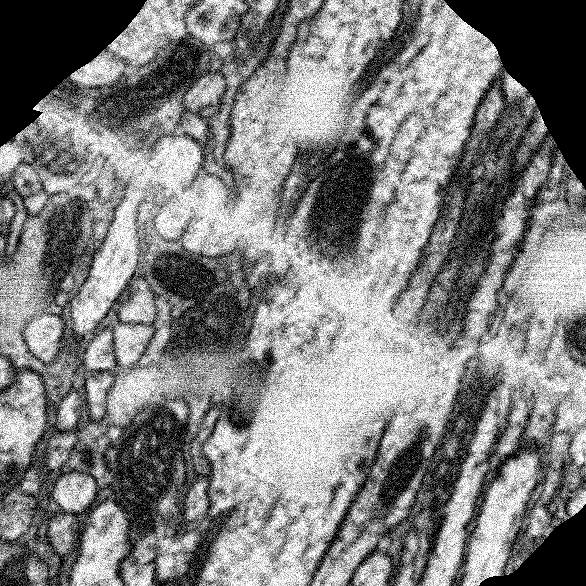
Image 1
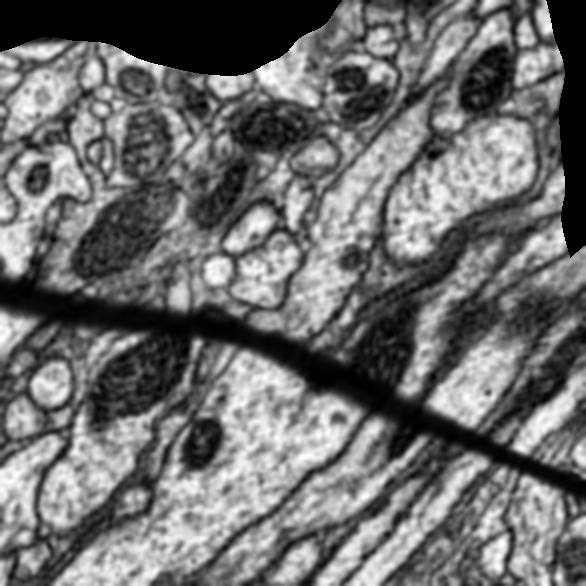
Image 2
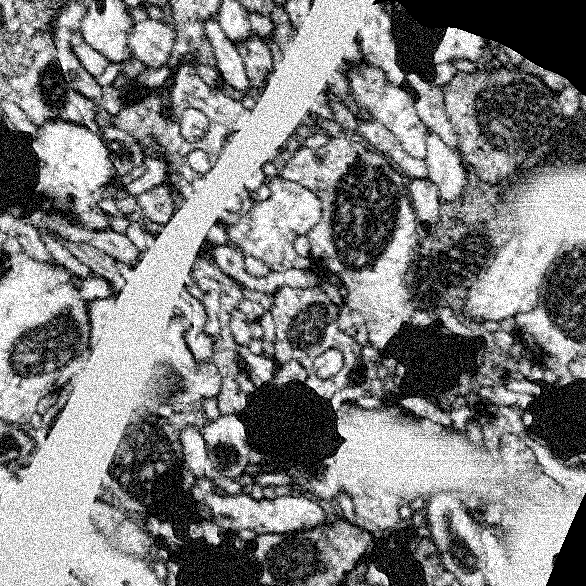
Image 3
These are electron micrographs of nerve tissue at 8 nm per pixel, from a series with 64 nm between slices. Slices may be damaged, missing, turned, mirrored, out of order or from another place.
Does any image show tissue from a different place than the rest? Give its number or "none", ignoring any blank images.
3

